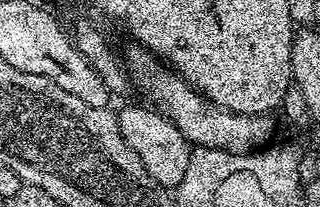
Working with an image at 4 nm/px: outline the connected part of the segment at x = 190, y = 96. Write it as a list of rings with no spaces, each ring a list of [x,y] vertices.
[[[140,46],[132,47],[126,50],[125,60],[129,63],[129,76],[133,79],[134,86],[146,96],[144,99],[152,107],[164,114],[181,131],[190,145],[223,148],[226,152],[251,152],[264,149],[270,143],[268,140],[273,136],[273,120],[269,116],[272,115],[220,108],[192,88],[182,76],[177,75],[152,52]]]

